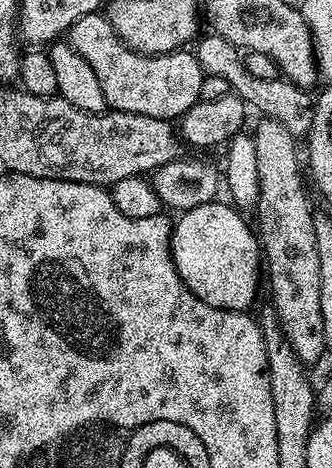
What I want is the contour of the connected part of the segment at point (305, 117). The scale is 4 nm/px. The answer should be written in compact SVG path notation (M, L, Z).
M217 35L209 36L203 36L197 42L198 49L196 48L196 56L203 74L208 77L220 75L220 79L228 79L231 90L237 93L251 110L259 109L262 117L271 117L284 123L284 127L292 131L295 139L305 138L314 122L314 101L309 97L311 94L281 76L276 79L256 79L256 75L248 71L246 58L237 45L228 43L228 39Z

